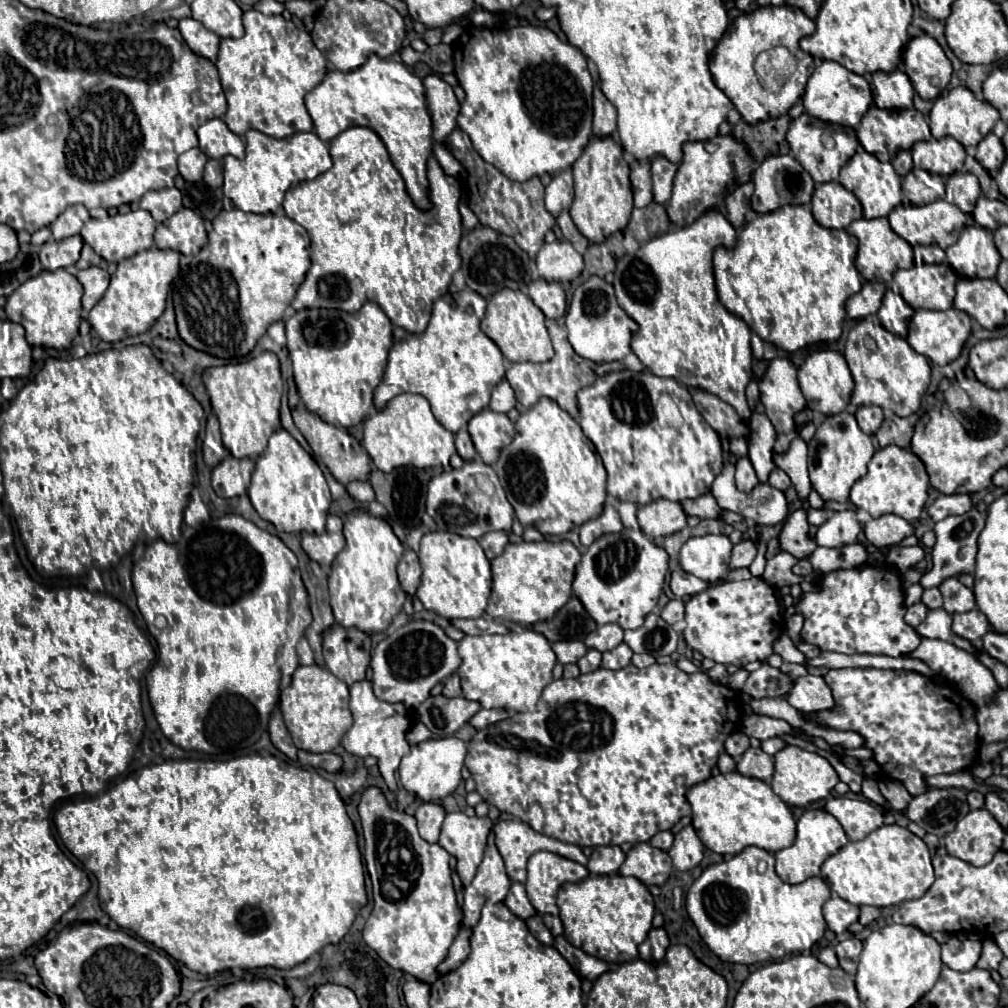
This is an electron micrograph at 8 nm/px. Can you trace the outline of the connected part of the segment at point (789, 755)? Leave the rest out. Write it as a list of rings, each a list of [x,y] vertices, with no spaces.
[[[787,745],[775,755],[775,773],[773,773],[771,787],[785,803],[789,803],[789,807],[807,807],[809,803],[827,799],[833,787],[837,785],[837,781],[839,777],[835,769],[831,767],[831,763],[817,753],[809,753],[799,747]]]

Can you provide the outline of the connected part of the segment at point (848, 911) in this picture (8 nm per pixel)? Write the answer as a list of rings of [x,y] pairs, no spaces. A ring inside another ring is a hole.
[[[831,895],[831,899],[823,905],[823,915],[825,915],[825,921],[827,921],[827,927],[841,935],[849,929],[851,923],[857,921],[859,917],[859,907],[857,905],[851,905],[847,901],[843,901],[839,895]]]

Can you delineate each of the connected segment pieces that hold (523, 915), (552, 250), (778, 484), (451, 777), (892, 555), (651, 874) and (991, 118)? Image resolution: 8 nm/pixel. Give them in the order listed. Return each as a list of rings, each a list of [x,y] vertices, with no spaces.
[[[511,883],[511,889],[509,889],[509,895],[505,899],[505,905],[509,907],[509,911],[519,917],[519,919],[527,919],[527,915],[537,915],[537,911],[533,909],[533,905],[529,903],[527,899],[527,893],[525,893],[525,887],[521,883]]]
[[[569,241],[545,243],[537,255],[537,271],[553,283],[575,281],[583,271],[583,257]]]
[[[773,469],[771,473],[769,473],[769,485],[773,485],[775,489],[787,489],[787,487],[791,487],[791,479],[787,477],[787,473],[785,471],[781,471],[781,469]]]
[[[457,737],[427,739],[419,745],[413,745],[411,751],[401,759],[401,765],[399,765],[401,785],[421,801],[427,801],[427,803],[443,801],[461,783],[461,769],[463,769],[465,753],[467,753],[467,747]]]
[[[913,545],[913,547],[893,547],[889,553],[887,553],[887,561],[893,563],[901,573],[909,571],[909,567],[917,565],[921,559],[923,559],[925,551],[921,545]]]
[[[637,843],[629,849],[619,875],[631,875],[645,885],[663,885],[671,873],[671,857],[649,843]]]
[[[955,87],[947,95],[935,99],[933,109],[929,113],[929,127],[933,137],[947,137],[951,135],[963,147],[975,147],[987,133],[993,131],[993,125],[999,119],[999,111],[989,105],[987,101],[975,99],[975,95],[967,87]]]

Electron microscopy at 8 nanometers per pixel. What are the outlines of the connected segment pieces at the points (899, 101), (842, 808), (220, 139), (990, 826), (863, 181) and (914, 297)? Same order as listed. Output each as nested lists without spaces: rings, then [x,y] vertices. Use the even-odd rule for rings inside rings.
[[[895,69],[891,73],[877,71],[871,75],[871,91],[877,107],[883,109],[907,109],[913,107],[913,85],[905,71]]]
[[[831,797],[825,803],[825,811],[843,825],[851,841],[859,841],[883,825],[883,811],[863,799]]]
[[[211,119],[197,129],[199,149],[211,159],[223,159],[225,155],[233,155],[243,159],[245,145],[239,135],[231,133],[223,119]]]
[[[987,809],[969,811],[957,827],[943,837],[947,853],[975,867],[987,865],[1001,849],[1003,827]]]
[[[857,151],[851,161],[843,167],[841,185],[851,191],[863,205],[863,215],[865,219],[877,219],[877,217],[887,217],[903,199],[901,193],[901,177],[895,173],[891,163],[881,163],[873,155],[867,155],[867,151]]]
[[[917,245],[913,247],[914,263],[911,269],[899,269],[893,275],[891,289],[894,293],[901,295],[907,305],[911,305],[913,309],[937,309],[937,311],[945,311],[953,305],[953,297],[955,297],[955,283],[957,283],[957,273],[947,265],[947,263],[939,263],[939,265],[920,265],[926,263],[921,259],[921,247],[927,245]]]

